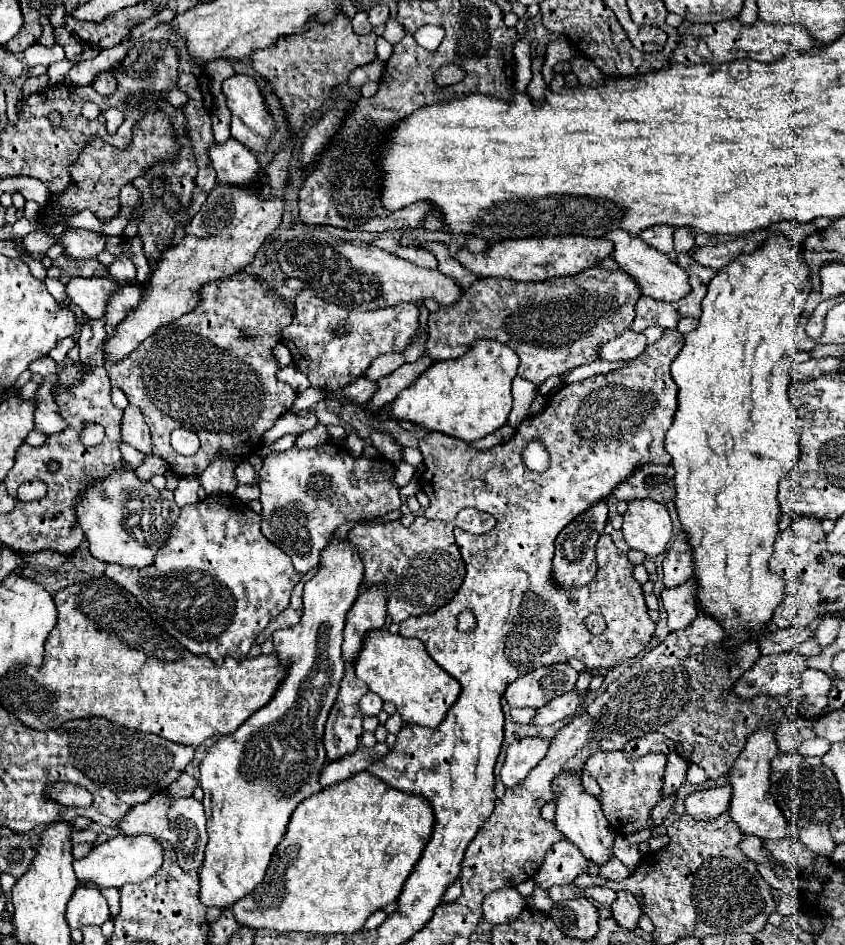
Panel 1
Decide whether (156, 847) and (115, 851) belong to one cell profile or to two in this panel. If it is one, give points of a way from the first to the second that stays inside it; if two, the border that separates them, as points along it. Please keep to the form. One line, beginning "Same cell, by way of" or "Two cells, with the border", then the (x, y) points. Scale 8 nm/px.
Same cell, by way of (135, 853)

